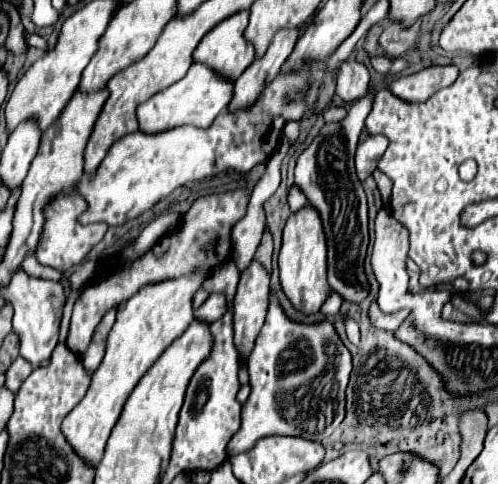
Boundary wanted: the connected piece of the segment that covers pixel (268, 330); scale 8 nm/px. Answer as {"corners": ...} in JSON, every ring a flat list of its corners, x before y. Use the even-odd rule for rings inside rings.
{"corners":[[270,296,270,308,264,322,264,328,260,336,256,338,256,346,252,354,246,360,248,372,250,372,250,398,242,406,242,426,232,436,228,444,228,456,246,452,252,448,260,438,282,434,282,436,300,436,314,442,324,442,344,420,346,414,346,386,348,376,352,370,352,358,342,340,338,338,332,322,320,322,320,324,296,324,286,318,282,308,276,304,276,298]]}

